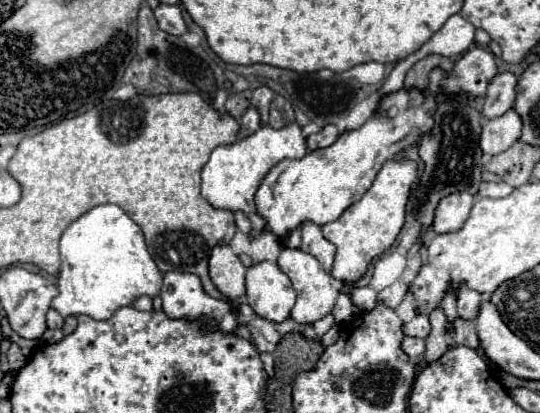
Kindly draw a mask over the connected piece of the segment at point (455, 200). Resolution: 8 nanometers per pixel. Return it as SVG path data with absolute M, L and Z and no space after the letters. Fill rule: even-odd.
M451 193L449 197L443 197L435 209L433 231L451 233L461 229L461 225L469 217L471 207L473 207L473 195L469 193Z

